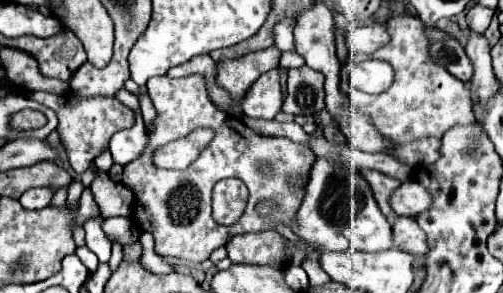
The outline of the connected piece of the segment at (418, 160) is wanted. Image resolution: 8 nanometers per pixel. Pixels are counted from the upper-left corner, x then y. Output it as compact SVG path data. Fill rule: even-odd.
M394 16L388 20L388 32L392 38L390 44L374 52L372 58L386 60L392 64L396 76L390 90L372 96L352 88L348 80L342 82L342 90L348 94L350 102L362 112L366 112L372 118L374 126L396 144L394 154L398 154L400 162L410 166L428 166L440 158L440 140L446 130L476 122L470 108L468 90L444 66L438 66L430 58L430 44L424 36L424 26L418 18Z

